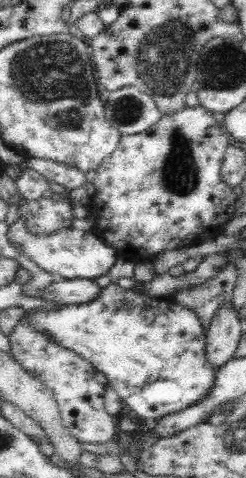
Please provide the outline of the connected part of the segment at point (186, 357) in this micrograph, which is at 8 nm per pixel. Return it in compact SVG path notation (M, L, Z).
M117 283L101 289L89 303L58 305L53 308L24 310L18 322L25 321L35 331L43 333L80 358L87 360L96 371L103 372L109 384L119 395L122 405L131 410L138 423L156 420L187 408L189 404L207 396L213 386L215 371L205 359L206 332L195 312L175 304L170 298L153 300L148 296L124 290Z

